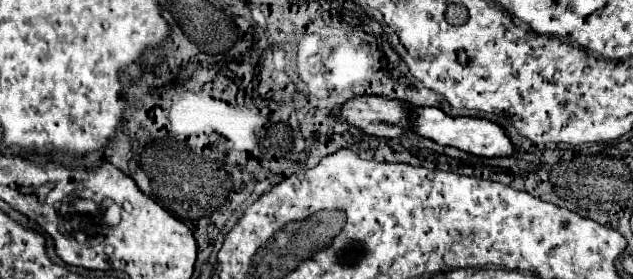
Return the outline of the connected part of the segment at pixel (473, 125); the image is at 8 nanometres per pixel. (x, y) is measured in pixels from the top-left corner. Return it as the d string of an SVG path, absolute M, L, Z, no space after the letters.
M413 107L413 131L435 143L451 145L479 157L509 157L517 151L515 143L509 139L507 131L501 125L487 119L449 117L437 107Z

